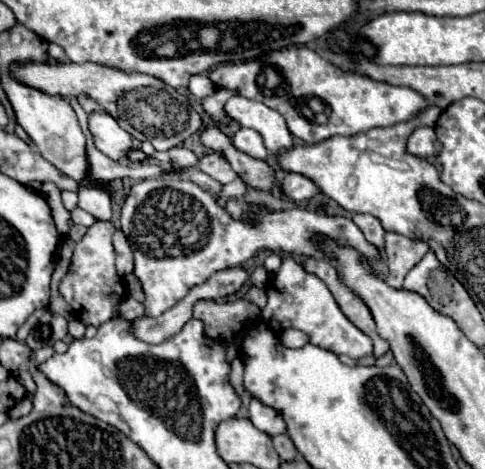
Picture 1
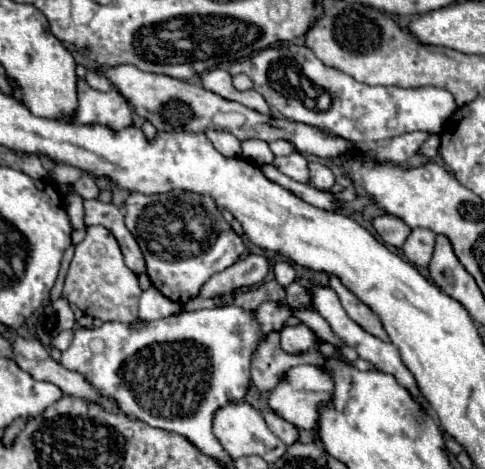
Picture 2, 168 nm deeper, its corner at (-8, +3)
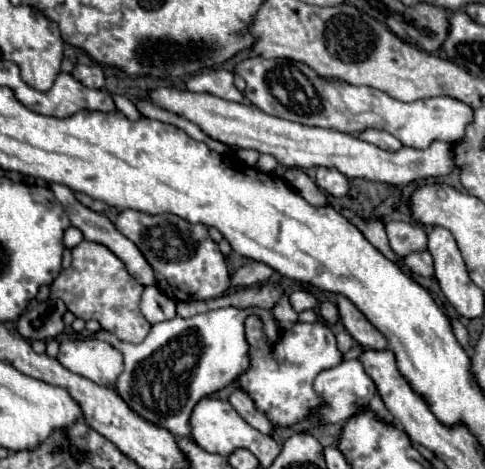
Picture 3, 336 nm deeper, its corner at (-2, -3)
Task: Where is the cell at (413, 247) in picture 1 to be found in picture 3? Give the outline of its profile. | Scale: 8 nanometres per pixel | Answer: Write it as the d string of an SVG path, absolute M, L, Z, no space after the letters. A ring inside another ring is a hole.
M428 250L424 252L412 252L404 258L404 264L418 276L434 276L434 260Z

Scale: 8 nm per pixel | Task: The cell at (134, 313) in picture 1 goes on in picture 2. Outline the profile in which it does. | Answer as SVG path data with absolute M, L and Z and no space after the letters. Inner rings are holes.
M154 286L148 288L142 296L140 296L140 306L138 306L138 312L140 312L140 318L142 320L160 320L160 318L166 318L166 316L172 316L180 310L180 304L178 302L172 302L168 300L166 296L162 296Z

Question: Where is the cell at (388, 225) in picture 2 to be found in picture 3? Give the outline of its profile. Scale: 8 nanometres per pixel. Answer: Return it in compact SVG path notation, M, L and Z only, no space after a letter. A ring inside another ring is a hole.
M386 222L386 234L390 240L390 248L398 256L406 256L412 252L422 252L426 250L426 228L408 224L408 222Z

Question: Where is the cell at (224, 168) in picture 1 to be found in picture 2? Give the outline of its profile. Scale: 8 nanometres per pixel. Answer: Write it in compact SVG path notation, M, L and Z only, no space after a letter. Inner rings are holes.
M208 130L206 136L208 136L208 140L214 144L214 148L216 148L222 156L242 156L240 140L236 140L230 132Z

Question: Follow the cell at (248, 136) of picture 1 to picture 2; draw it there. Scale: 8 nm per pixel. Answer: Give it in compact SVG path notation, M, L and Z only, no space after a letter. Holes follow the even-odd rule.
M244 140L242 142L242 158L250 164L270 164L274 160L268 142L264 140Z

